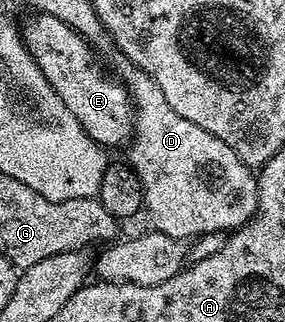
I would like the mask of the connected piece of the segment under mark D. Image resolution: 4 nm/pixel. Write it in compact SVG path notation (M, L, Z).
M124 59L118 60L116 76L120 78L126 89L129 90L129 99L133 103L133 136L128 142L129 157L127 164L135 171L135 175L139 175L139 183L143 183L143 195L145 196L144 212L149 212L149 221L154 230L163 235L171 235L176 241L188 242L194 237L202 237L205 233L213 231L223 231L229 233L236 231L245 225L253 217L253 212L257 206L257 173L250 166L243 163L243 159L239 159L239 155L235 151L231 151L231 147L227 147L227 143L223 143L223 139L215 139L215 135L211 135L211 131L203 131L203 127L198 127L196 123L191 123L191 119L183 119L183 115L178 115L171 107L171 103L167 103L167 99L163 99L163 91L159 91L159 87L149 75L147 75L138 65L132 65Z

